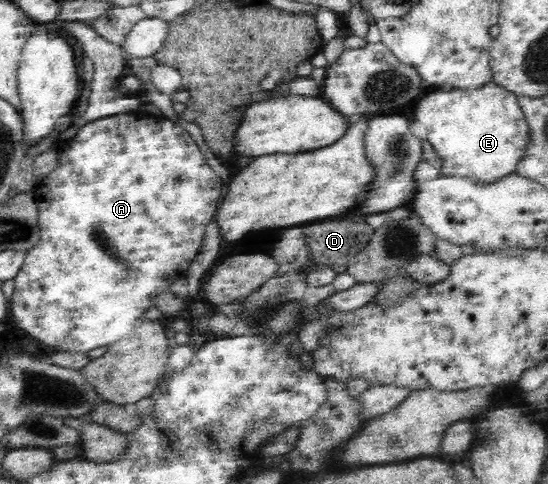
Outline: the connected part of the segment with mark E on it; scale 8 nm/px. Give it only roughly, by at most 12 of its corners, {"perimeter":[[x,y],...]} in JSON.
{"perimeter":[[495,82],[425,92],[414,120],[447,177],[516,172],[530,128]]}

